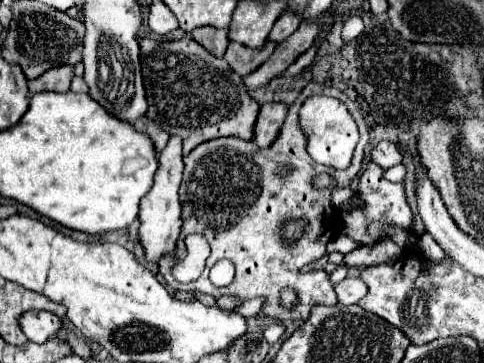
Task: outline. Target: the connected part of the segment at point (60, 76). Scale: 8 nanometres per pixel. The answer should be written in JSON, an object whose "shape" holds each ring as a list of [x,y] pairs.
{"shape":[[[60,65],[60,67],[48,69],[46,73],[42,73],[36,79],[28,81],[28,89],[30,89],[30,93],[38,93],[38,91],[60,91],[60,93],[66,93],[70,89],[72,77],[74,77],[72,65]]]}

